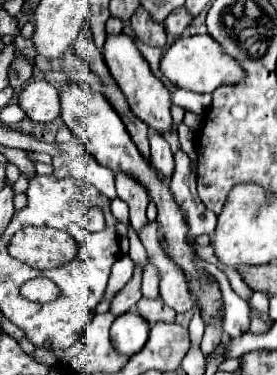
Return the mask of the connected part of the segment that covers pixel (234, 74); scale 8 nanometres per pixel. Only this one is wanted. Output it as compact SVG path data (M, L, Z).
M209 34L177 38L161 58L161 72L177 88L191 90L197 94L211 94L215 88L219 88L223 84L237 84L245 78L245 72L239 66L239 62L233 60L231 56L223 54L221 46Z

